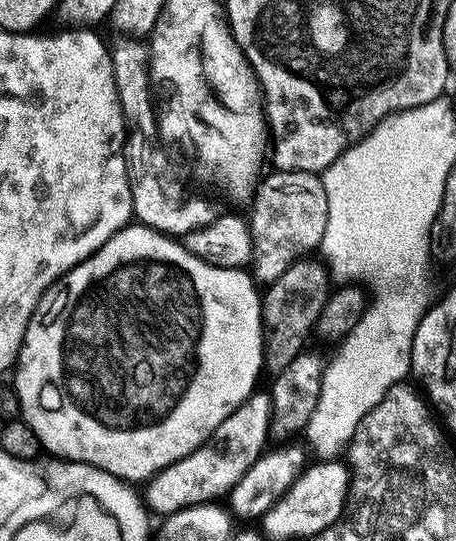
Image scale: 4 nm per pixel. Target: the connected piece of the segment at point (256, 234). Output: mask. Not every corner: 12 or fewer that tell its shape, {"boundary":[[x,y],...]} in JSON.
{"boundary":[[277,169],[248,219],[252,275],[275,283],[317,252],[328,197],[315,172]]}

